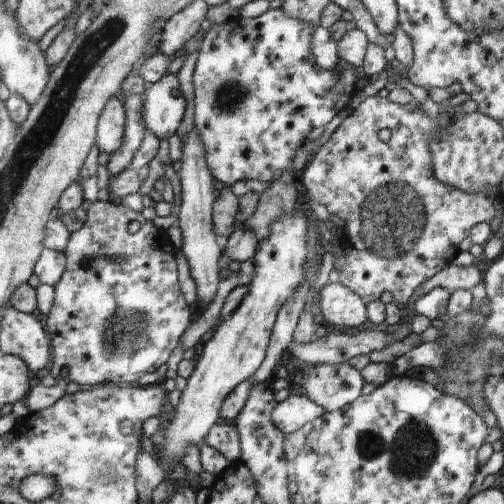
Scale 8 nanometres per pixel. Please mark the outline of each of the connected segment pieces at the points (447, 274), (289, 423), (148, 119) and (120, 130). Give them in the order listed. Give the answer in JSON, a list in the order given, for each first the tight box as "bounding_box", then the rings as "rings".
[{"bounding_box":[407,263,483,304],"rings":[[[452,263],[450,266],[442,268],[438,274],[429,278],[426,282],[422,282],[422,284],[414,290],[414,294],[410,296],[410,300],[408,300],[407,304],[416,302],[421,296],[428,294],[428,292],[434,290],[434,288],[444,288],[444,290],[449,290],[451,293],[458,289],[470,291],[482,280],[483,274],[476,267],[476,263],[464,267],[456,266]]]},{"bounding_box":[273,395,325,435],"rings":[[[290,395],[276,407],[273,418],[276,426],[287,435],[300,431],[304,424],[324,413],[325,410],[306,395]]]},{"bounding_box":[144,75,188,140],"rings":[[[168,75],[147,90],[144,98],[144,122],[148,126],[148,132],[152,132],[161,140],[170,140],[178,134],[188,102],[180,78],[177,75]]]},{"bounding_box":[97,95,128,156],"rings":[[[119,95],[112,98],[107,109],[104,110],[103,117],[100,118],[99,122],[99,133],[97,134],[99,150],[107,152],[111,156],[120,152],[122,146],[124,146],[128,120],[126,103],[118,97]]]}]

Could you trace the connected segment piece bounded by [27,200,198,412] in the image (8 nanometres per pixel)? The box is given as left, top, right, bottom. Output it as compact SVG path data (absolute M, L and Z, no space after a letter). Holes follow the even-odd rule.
M95 201L89 211L89 217L86 224L78 231L73 233L72 240L68 248L64 250L64 254L68 257L68 266L64 272L64 278L56 287L56 304L52 308L52 314L47 319L49 333L52 334L52 348L56 351L57 362L53 362L53 366L49 372L56 380L56 385L53 387L46 387L44 385L37 386L32 389L27 397L27 406L31 412L38 412L46 410L54 406L61 398L66 396L66 388L70 382L76 382L80 385L134 385L144 374L158 372L164 364L168 364L171 356L179 348L180 342L184 338L184 334L188 332L188 328L192 326L196 320L197 306L188 304L184 292L182 292L182 284L180 284L180 274L178 274L178 262L176 262L176 254L178 250L174 247L174 242L171 235L166 229L161 229L151 220L146 220L146 216L142 211L136 212L132 208L123 204L116 204L116 201ZM132 220L140 222L140 230L132 234L130 232L130 224Z

